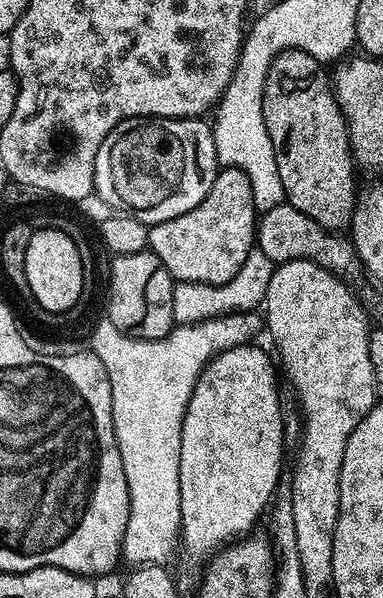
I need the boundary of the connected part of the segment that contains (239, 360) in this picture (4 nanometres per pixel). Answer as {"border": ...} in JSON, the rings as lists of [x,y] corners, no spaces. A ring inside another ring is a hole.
{"border":[[[253,343],[242,344],[239,348],[218,353],[200,374],[200,378],[192,390],[192,398],[186,407],[182,437],[180,438],[180,514],[182,515],[180,556],[183,556],[190,566],[199,565],[201,567],[219,548],[225,547],[225,544],[249,533],[253,529],[250,527],[261,516],[263,519],[264,513],[271,507],[272,501],[279,491],[278,479],[282,476],[282,444],[284,445],[286,440],[286,432],[282,429],[284,407],[282,408],[282,400],[278,397],[278,376],[274,373],[274,364],[264,349],[254,347]]]}

